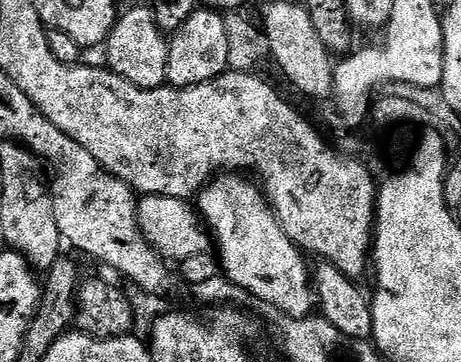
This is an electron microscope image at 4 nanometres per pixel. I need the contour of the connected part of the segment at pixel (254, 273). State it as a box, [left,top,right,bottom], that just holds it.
[198,176,318,317]

